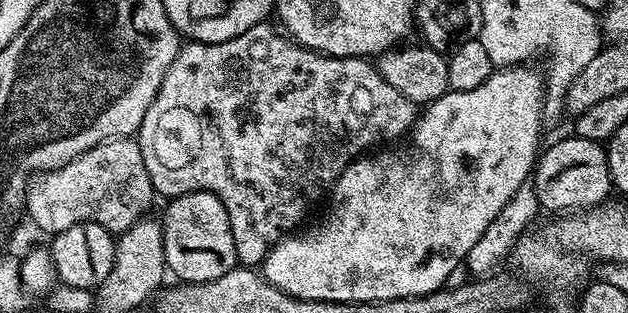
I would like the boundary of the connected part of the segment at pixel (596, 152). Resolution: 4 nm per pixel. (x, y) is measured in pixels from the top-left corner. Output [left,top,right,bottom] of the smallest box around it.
[531,138,611,213]

